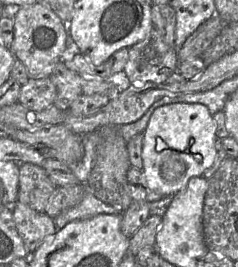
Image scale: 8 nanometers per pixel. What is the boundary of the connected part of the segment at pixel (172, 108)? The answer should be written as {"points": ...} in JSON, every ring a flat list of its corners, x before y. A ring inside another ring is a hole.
{"points":[[171,103,154,110,143,132,142,172,151,190,174,196,190,178,202,176,218,151,216,124,208,108,199,103]]}

